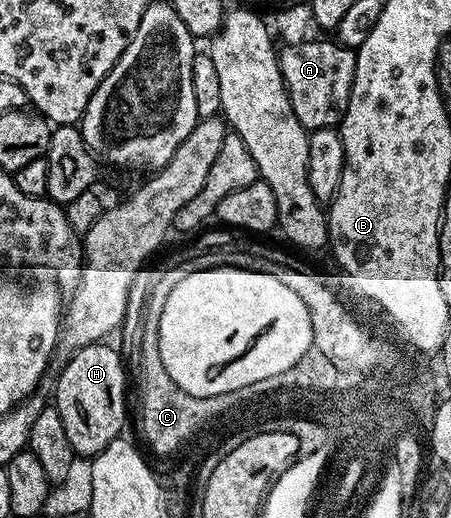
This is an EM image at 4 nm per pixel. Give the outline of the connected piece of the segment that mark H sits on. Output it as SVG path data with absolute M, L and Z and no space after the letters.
M98 342L96 344L88 344L87 347L79 349L78 352L72 353L68 357L69 360L65 364L65 369L58 375L55 380L55 406L59 410L59 418L63 418L63 430L67 430L67 442L71 442L74 453L78 457L86 456L92 458L97 453L102 452L110 442L118 439L122 435L121 427L125 424L125 384L127 388L127 369L123 363L123 357L116 347L108 348L108 343Z

